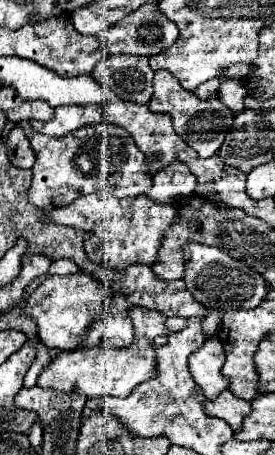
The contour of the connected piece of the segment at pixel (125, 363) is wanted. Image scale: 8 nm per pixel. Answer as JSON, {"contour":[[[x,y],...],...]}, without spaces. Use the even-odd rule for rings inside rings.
{"contour":[[[130,306],[128,310],[128,316],[132,318],[132,324],[134,324],[134,342],[128,346],[128,348],[78,348],[78,350],[70,350],[66,352],[66,358],[60,358],[64,360],[64,368],[62,364],[56,364],[60,366],[58,370],[64,370],[64,372],[56,372],[56,376],[38,376],[38,382],[36,386],[40,388],[54,388],[54,390],[60,390],[60,392],[80,392],[88,398],[96,398],[96,396],[120,396],[124,398],[126,394],[130,394],[130,390],[140,384],[140,382],[146,382],[148,378],[154,378],[154,366],[156,366],[156,358],[154,358],[154,346],[152,346],[152,340],[156,336],[166,336],[168,334],[168,328],[166,328],[166,316],[164,314],[158,314],[156,310],[146,310],[146,308],[138,308],[138,306]]]}

